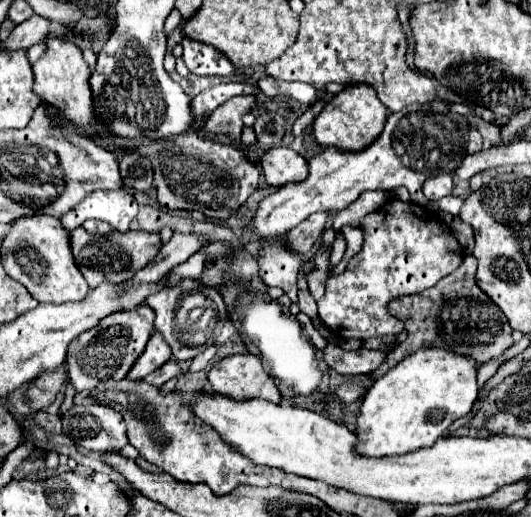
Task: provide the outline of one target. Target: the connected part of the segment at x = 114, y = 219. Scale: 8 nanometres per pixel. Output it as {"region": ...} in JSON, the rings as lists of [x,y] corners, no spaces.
{"region":[[[127,188],[119,190],[95,190],[87,194],[77,206],[73,206],[63,218],[63,226],[73,230],[87,218],[99,218],[109,222],[115,230],[129,230],[137,216],[137,200]]]}

